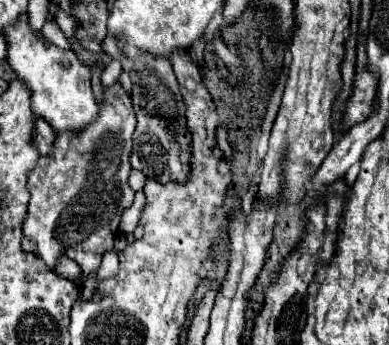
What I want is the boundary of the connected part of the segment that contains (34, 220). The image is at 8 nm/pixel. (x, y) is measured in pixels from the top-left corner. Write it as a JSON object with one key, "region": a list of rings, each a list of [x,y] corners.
{"region":[[[120,82],[102,88],[102,92],[104,100],[98,102],[98,118],[90,122],[78,138],[56,134],[54,150],[40,156],[26,182],[30,204],[24,220],[24,234],[36,240],[38,256],[48,268],[54,268],[58,258],[66,254],[78,262],[84,278],[100,266],[102,254],[114,246],[120,216],[134,200],[134,190],[128,184],[132,170],[132,132],[136,128],[132,102]]]}

